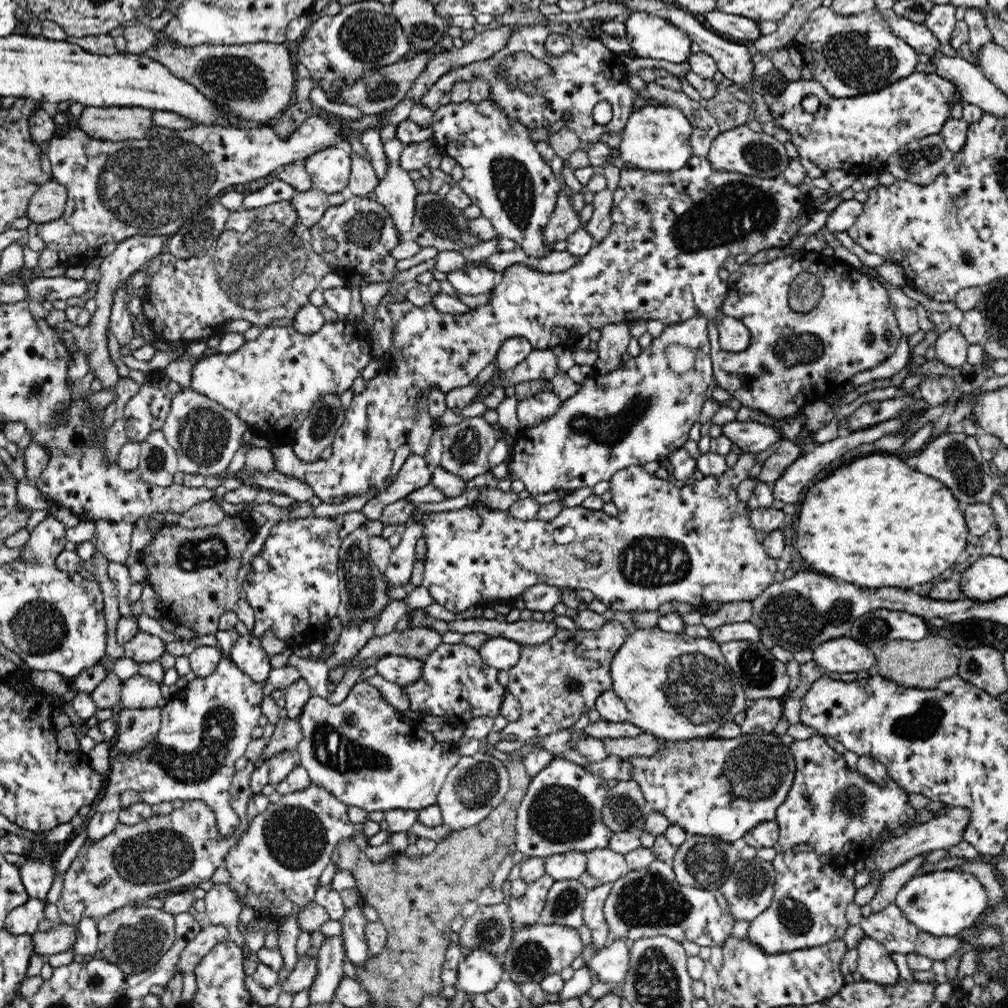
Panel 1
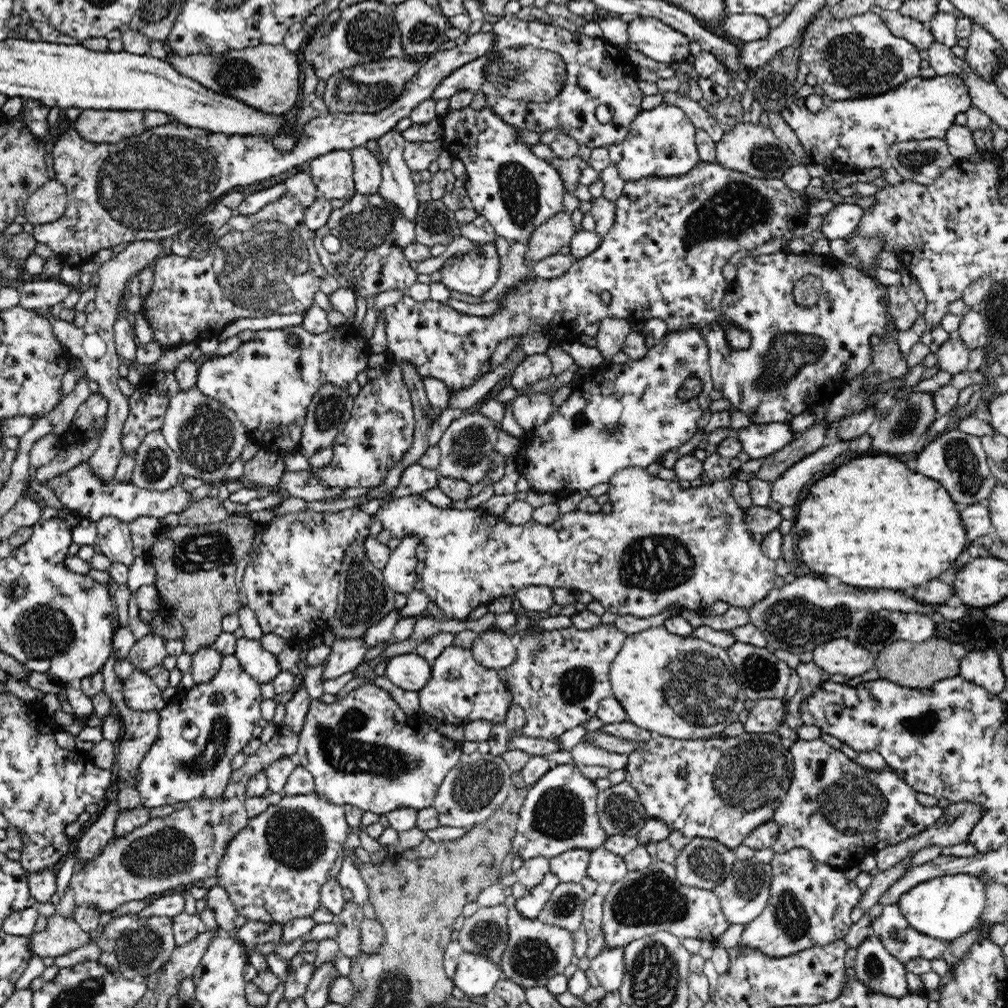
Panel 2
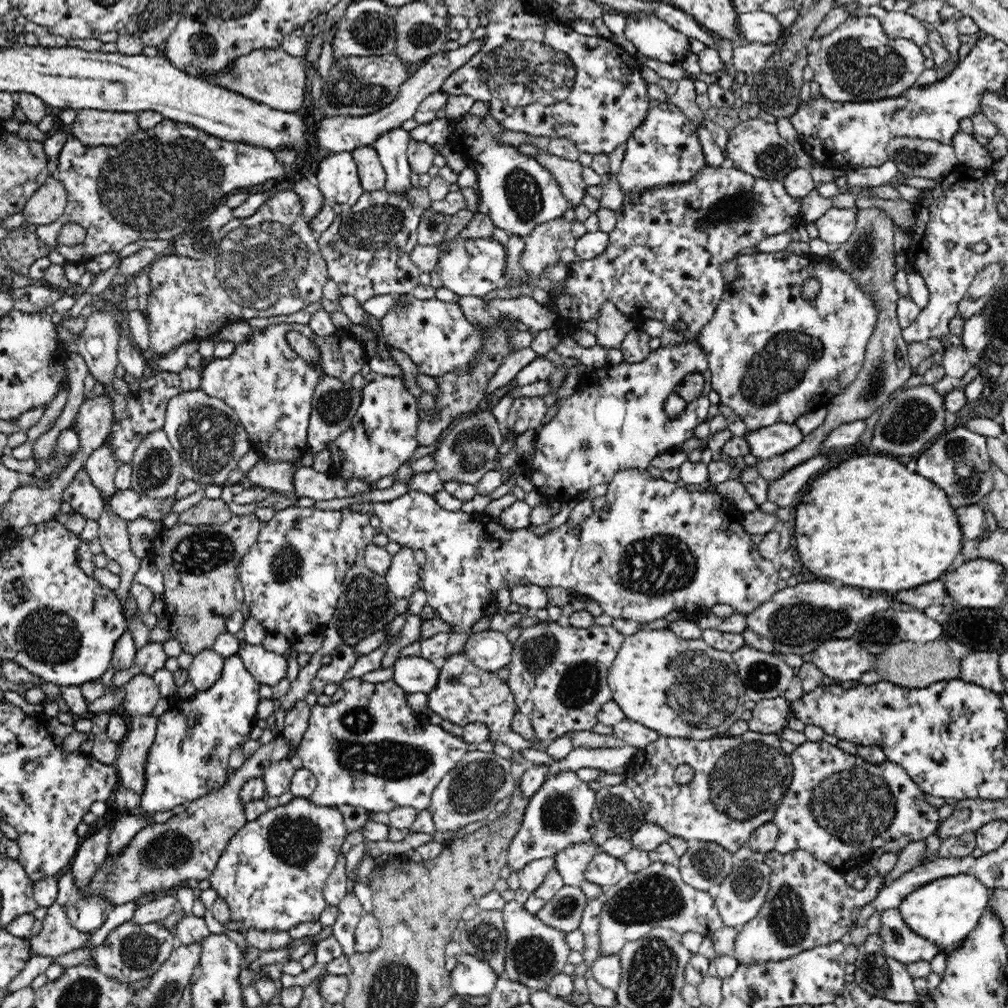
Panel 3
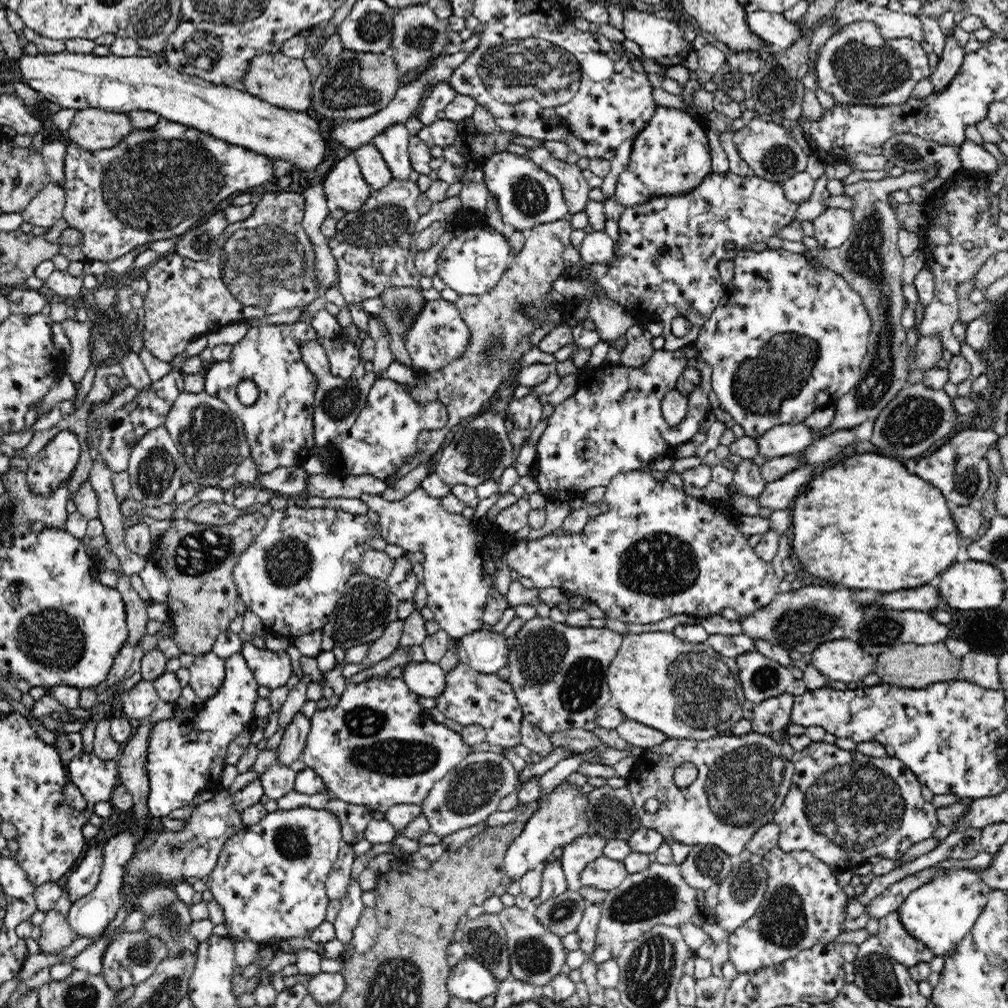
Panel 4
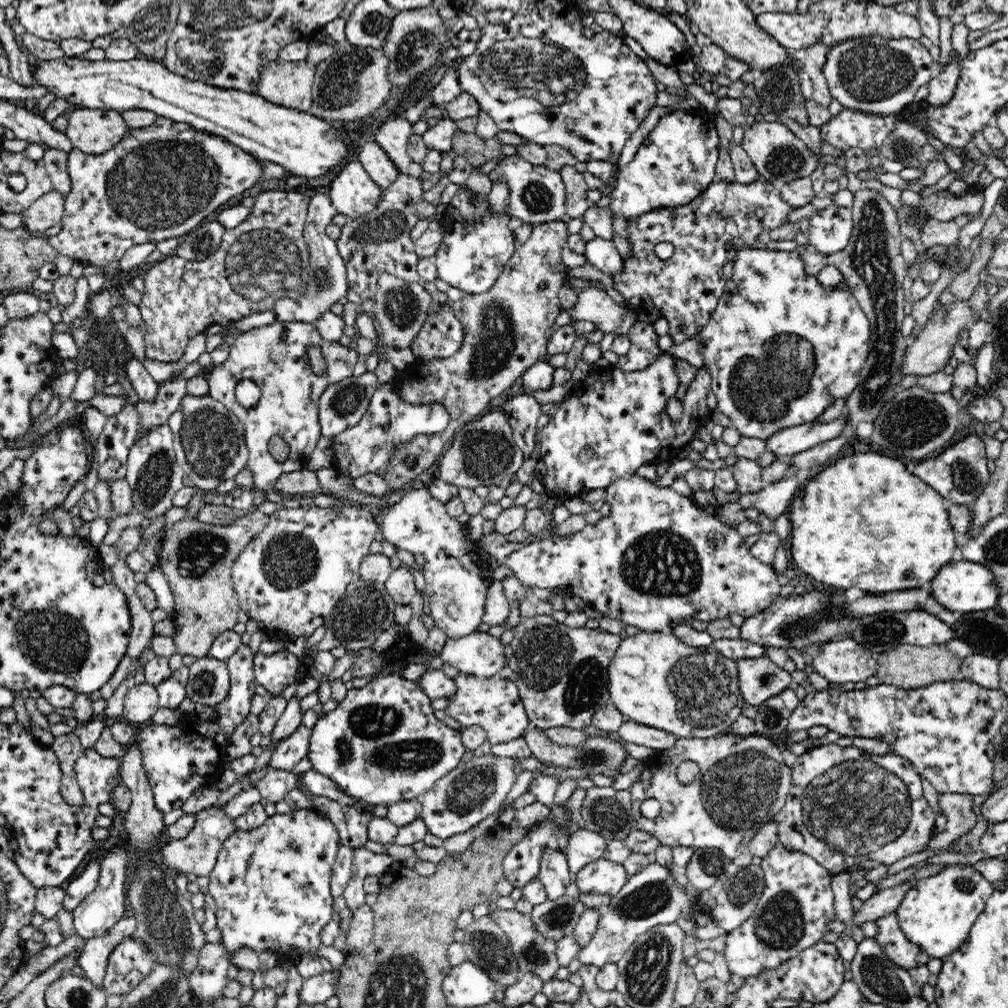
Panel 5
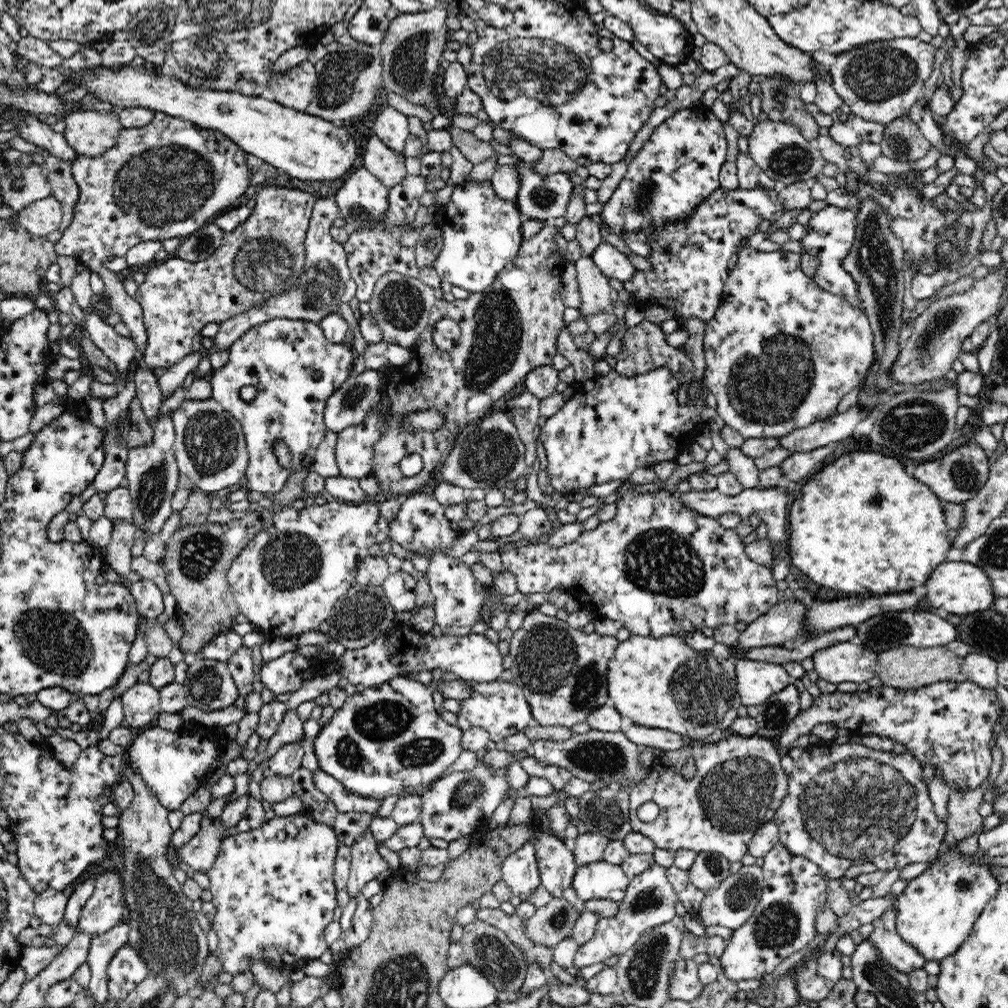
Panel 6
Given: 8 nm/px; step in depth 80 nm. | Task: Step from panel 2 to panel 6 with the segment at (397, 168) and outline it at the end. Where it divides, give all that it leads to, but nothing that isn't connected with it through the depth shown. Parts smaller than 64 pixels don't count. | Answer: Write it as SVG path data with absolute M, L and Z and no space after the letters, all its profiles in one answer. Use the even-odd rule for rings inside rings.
M384 106L376 112L376 122L374 122L374 135L382 140L391 150L404 156L404 150L411 132L408 125L408 118L398 110L390 106Z

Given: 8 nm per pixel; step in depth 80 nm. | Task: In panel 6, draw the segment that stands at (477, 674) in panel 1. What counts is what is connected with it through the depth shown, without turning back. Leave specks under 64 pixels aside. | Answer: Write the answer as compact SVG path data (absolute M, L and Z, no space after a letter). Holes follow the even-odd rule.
M460 679L460 681L466 683L468 689L470 689L468 698L458 700L461 708L456 715L462 731L473 727L482 728L488 732L490 740L496 743L499 740L508 738L508 736L514 736L514 734L523 732L533 724L534 719L528 701L526 701L522 689L512 680L502 681L501 679L496 679L490 682L474 682L473 680Z

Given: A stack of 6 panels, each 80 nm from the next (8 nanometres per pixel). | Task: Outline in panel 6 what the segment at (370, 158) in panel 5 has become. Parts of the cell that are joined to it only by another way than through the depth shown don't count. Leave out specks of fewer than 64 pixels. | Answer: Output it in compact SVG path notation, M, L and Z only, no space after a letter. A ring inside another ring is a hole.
M375 135L368 140L366 151L362 154L364 167L384 187L394 187L407 176L405 158L391 150Z

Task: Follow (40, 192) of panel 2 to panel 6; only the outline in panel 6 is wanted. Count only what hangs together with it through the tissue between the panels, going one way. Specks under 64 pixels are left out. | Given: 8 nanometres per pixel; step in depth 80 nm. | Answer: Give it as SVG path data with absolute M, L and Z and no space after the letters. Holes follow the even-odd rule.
M46 196L23 208L17 215L18 224L38 237L54 237L63 218L63 208L55 196Z

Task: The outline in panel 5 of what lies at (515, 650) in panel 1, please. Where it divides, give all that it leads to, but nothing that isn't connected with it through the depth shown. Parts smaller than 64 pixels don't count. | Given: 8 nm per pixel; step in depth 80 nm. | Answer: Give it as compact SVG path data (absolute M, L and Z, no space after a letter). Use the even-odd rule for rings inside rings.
M479 630L458 639L448 639L440 650L440 659L456 666L459 672L478 678L498 675L507 666L501 638Z

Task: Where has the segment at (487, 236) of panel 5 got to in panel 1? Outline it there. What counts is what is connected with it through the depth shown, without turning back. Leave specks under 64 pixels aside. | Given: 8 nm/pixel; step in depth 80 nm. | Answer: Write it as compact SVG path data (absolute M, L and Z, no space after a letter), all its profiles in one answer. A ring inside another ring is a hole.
M467 265L461 270L449 272L447 279L457 293L474 296L490 293L498 280L498 274L484 265Z

